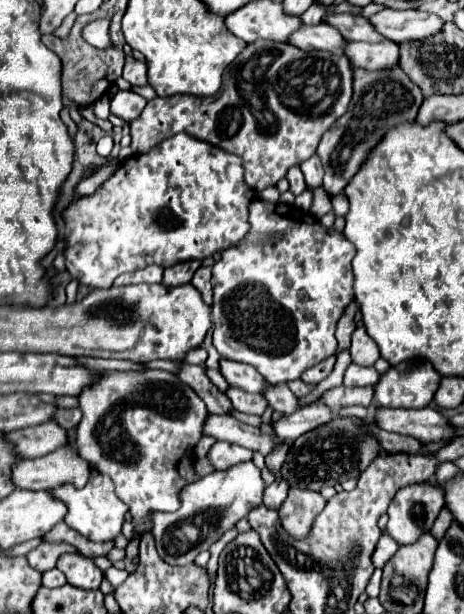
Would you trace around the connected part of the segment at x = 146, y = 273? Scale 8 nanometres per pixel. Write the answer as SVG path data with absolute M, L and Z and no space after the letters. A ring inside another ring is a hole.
M146 266L142 270L136 270L134 274L120 274L114 280L114 286L126 286L126 284L140 284L140 282L160 282L162 280L162 266Z

